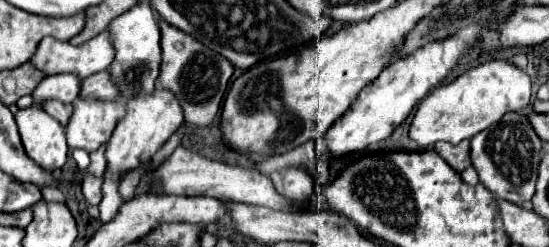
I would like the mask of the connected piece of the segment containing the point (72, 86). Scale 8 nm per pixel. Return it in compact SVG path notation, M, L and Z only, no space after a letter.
M54 74L46 76L44 82L34 90L32 98L36 104L44 102L44 98L56 98L60 102L72 102L80 94L80 78L76 74Z

